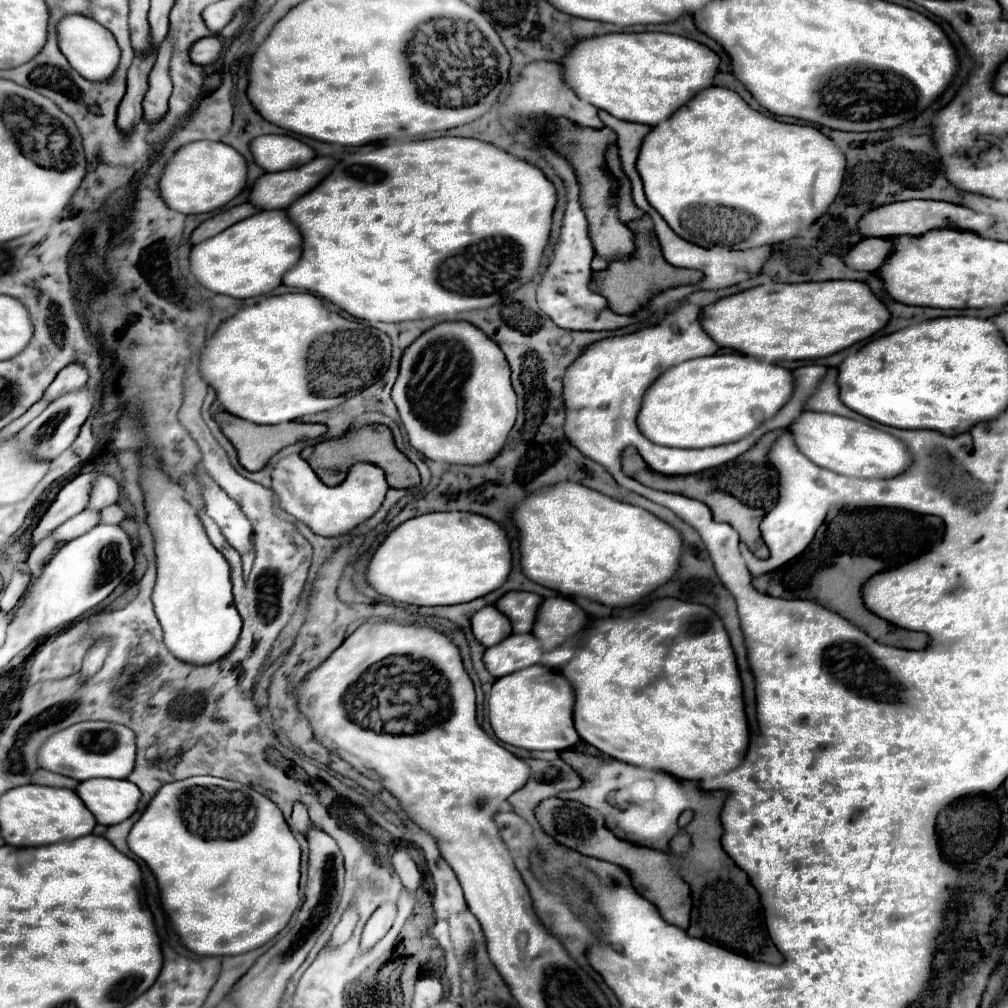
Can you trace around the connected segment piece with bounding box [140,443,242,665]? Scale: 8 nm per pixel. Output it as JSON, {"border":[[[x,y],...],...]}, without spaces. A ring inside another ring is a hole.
{"border":[[[148,443],[140,445],[140,489],[144,491],[146,523],[154,537],[156,585],[152,603],[164,629],[164,643],[180,661],[214,663],[236,645],[242,627],[232,597],[230,565],[208,541],[198,509],[186,501],[184,487],[160,467],[158,451]]]}

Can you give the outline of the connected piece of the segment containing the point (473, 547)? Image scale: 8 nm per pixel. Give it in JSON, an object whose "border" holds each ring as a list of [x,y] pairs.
{"border":[[[424,513],[392,529],[374,551],[366,581],[380,595],[408,605],[458,605],[498,589],[512,569],[506,531],[492,519],[462,513]]]}

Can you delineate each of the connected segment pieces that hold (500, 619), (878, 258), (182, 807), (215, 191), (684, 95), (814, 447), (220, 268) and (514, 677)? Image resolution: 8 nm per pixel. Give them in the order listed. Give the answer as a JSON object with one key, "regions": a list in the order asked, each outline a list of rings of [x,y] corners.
{"regions":[[[[488,605],[480,611],[476,611],[470,617],[470,627],[472,627],[474,637],[484,647],[492,647],[492,645],[500,643],[510,633],[510,621],[494,605]]],[[[862,239],[848,251],[844,263],[856,271],[870,271],[874,273],[884,259],[892,253],[892,243],[888,239]]],[[[188,777],[158,789],[128,835],[128,847],[154,873],[162,907],[180,945],[204,957],[240,955],[280,933],[300,905],[300,845],[280,809],[262,793],[220,777]]],[[[200,141],[180,147],[160,175],[160,195],[168,207],[184,215],[190,213],[210,213],[230,199],[234,199],[246,187],[246,161],[244,157],[226,143],[218,141]]],[[[642,31],[642,33],[608,33],[582,39],[580,43],[576,43],[576,47],[572,47],[572,51],[568,51],[568,59],[564,59],[564,63],[560,65],[564,71],[564,85],[570,91],[574,91],[576,97],[580,97],[580,101],[586,101],[602,111],[608,111],[618,119],[644,123],[652,127],[668,119],[682,105],[686,105],[686,101],[692,99],[698,91],[710,87],[718,71],[720,59],[714,51],[710,51],[706,45],[698,41],[670,33]]],[[[802,411],[790,423],[790,433],[796,439],[796,447],[800,453],[808,455],[812,463],[830,469],[838,475],[862,479],[890,479],[904,473],[912,465],[912,455],[904,447],[904,443],[872,425],[848,417],[818,411]]],[[[260,211],[194,245],[190,249],[188,263],[196,281],[208,291],[248,299],[276,289],[282,283],[282,275],[300,259],[300,247],[300,231],[284,211]]],[[[532,665],[532,667],[526,667],[524,671],[516,671],[516,673],[496,679],[490,691],[488,715],[490,715],[490,725],[494,729],[494,735],[502,743],[522,747],[528,751],[562,751],[566,747],[574,747],[580,741],[574,729],[574,721],[572,721],[572,707],[574,707],[574,691],[570,683],[560,673],[550,671],[548,667]]]]}

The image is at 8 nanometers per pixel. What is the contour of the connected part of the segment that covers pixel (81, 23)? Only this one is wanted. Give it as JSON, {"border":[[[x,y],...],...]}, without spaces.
{"border":[[[66,15],[60,19],[58,27],[58,47],[64,53],[64,57],[68,59],[68,63],[86,79],[90,81],[104,81],[108,79],[120,61],[120,49],[116,45],[114,35],[110,35],[106,31],[106,27],[102,27],[100,23],[96,23],[92,17],[84,17],[84,15]]]}

